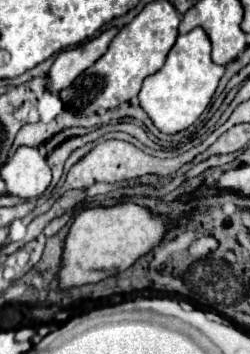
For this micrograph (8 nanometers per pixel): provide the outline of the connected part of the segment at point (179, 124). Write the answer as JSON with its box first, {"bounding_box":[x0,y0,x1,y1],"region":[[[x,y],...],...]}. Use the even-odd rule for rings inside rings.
{"bounding_box":[138,29,224,133],"region":[[[192,29],[190,33],[176,39],[162,69],[144,79],[138,95],[140,107],[162,133],[178,133],[190,127],[204,113],[222,75],[224,67],[216,65],[210,59],[208,35],[204,33],[204,29]]]}

